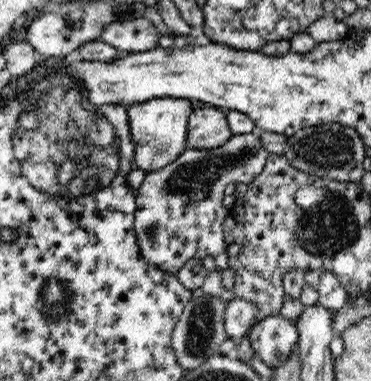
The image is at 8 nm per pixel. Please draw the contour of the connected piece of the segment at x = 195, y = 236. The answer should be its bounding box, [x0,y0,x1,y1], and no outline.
[134,129,269,273]

